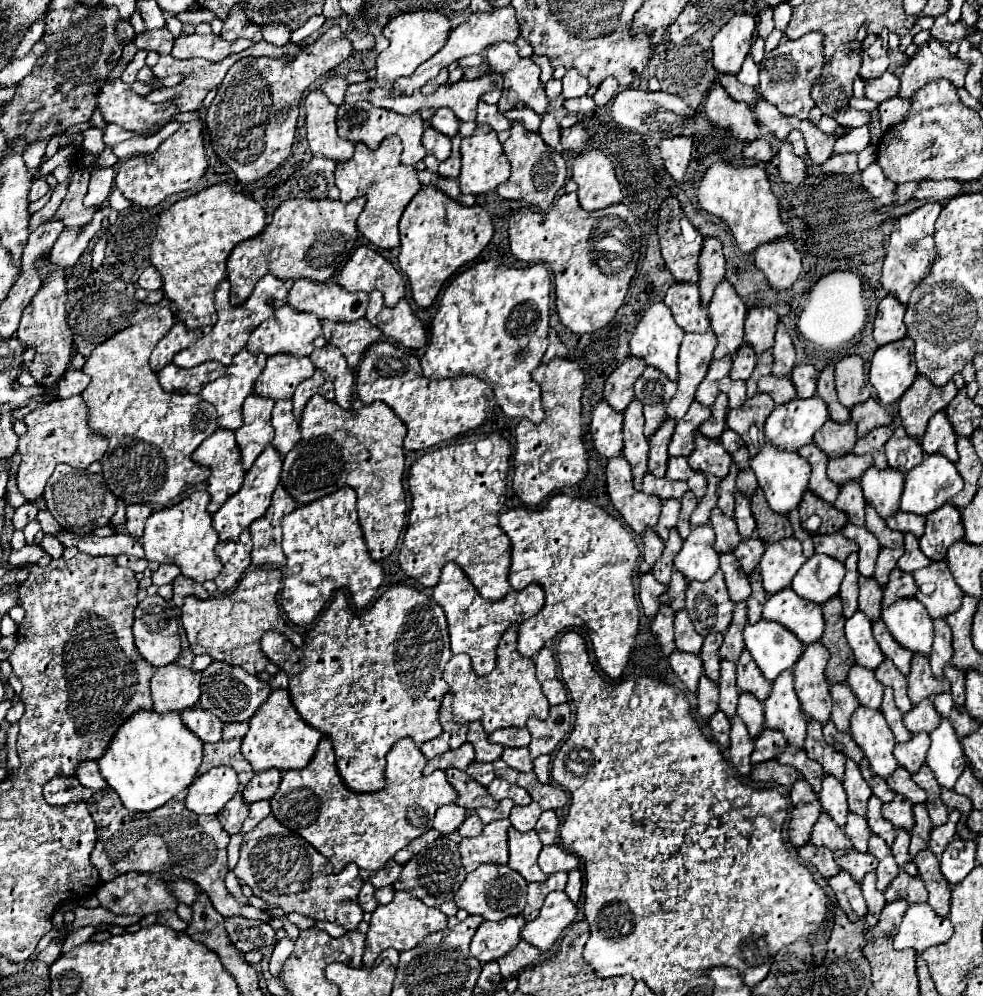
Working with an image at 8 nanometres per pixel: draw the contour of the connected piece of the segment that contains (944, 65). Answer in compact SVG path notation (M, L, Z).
M929 40L905 66L905 72L901 74L899 96L909 98L915 90L937 78L947 78L959 88L965 84L965 72L967 64L949 54L947 48L941 46L937 40Z

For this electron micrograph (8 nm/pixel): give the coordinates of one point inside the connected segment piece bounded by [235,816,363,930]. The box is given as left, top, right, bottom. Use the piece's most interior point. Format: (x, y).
(279, 866)

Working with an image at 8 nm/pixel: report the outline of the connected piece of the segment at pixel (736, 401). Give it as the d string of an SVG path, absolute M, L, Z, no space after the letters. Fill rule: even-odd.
M725 376L719 380L719 390L729 396L729 408L737 408L745 402L745 382L743 380L731 380Z

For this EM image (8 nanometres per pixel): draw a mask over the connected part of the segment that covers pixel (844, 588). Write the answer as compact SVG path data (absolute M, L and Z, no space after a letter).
M855 552L851 556L847 556L845 568L847 568L847 574L841 582L839 598L843 602L843 616L849 618L857 610L857 592L859 592L859 586L857 586L859 572L857 572L857 554Z

